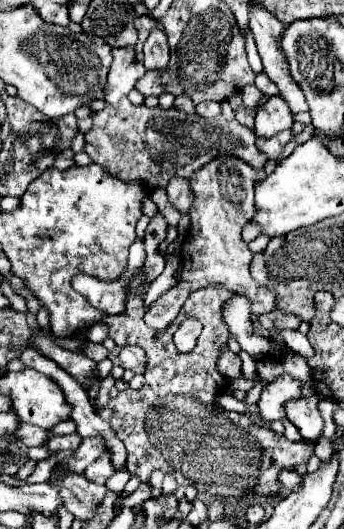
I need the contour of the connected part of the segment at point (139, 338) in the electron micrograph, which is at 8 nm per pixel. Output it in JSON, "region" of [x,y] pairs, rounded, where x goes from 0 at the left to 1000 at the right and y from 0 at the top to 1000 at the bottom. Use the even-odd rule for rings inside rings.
{"region":[[[416,514],[381,533],[369,563],[369,586],[346,597],[294,601],[311,616],[317,639],[352,658],[410,654],[427,673],[422,722],[404,737],[346,741],[334,756],[317,756],[288,771],[299,794],[317,790],[328,817],[363,836],[369,888],[422,915],[445,888],[503,896],[520,919],[567,919],[596,938],[660,941],[695,934],[799,941],[817,934],[811,892],[858,888],[869,877],[898,873],[910,862],[910,836],[869,836],[869,851],[823,847],[828,836],[811,824],[788,824],[788,813],[741,802],[724,786],[660,779],[625,764],[625,749],[660,733],[660,715],[631,699],[631,677],[660,658],[666,624],[648,609],[648,575],[666,571],[683,552],[648,541],[578,544],[526,582],[509,609],[480,624],[445,624],[422,616],[416,563],[404,552],[416,541]],[[538,601],[578,601],[590,628],[573,654],[549,669],[526,669],[503,650],[503,628]]]}

